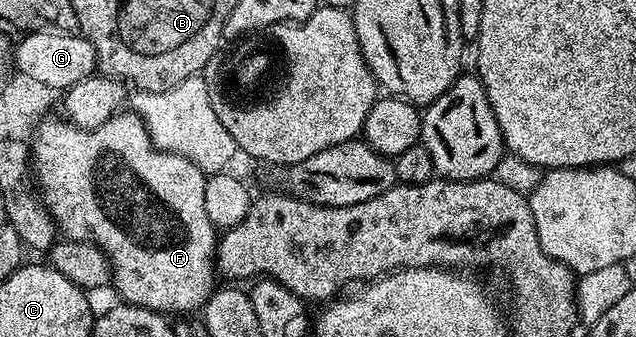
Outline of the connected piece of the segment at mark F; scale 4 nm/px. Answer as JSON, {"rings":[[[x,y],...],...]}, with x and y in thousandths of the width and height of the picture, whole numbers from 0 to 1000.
{"rings":[[[187,332],[178,350],[170,353],[167,365],[143,386],[119,374],[112,359],[99,356],[96,347],[91,347],[93,353],[79,347],[68,347],[50,389],[50,516],[57,531],[57,564],[63,579],[63,596],[79,626],[86,671],[112,718],[142,718],[146,730],[156,730],[160,739],[173,777],[176,849],[186,858],[186,872],[192,881],[187,887],[193,899],[225,908],[234,920],[244,920],[247,932],[263,938],[292,938],[297,935],[292,932],[297,920],[316,923],[340,858],[340,840],[336,840],[336,813],[340,816],[340,674],[327,653],[327,629],[321,629],[321,546],[325,519],[314,496],[297,481],[289,463],[267,457],[263,445],[250,445],[236,412],[236,395],[230,386],[219,338]]]}

